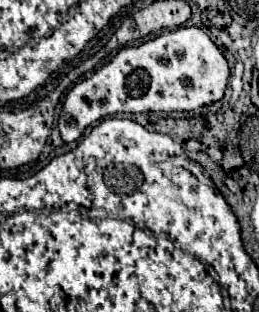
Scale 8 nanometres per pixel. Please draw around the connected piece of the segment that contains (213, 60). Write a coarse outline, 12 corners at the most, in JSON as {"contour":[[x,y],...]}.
{"contour":[[202,29],[120,49],[64,99],[72,143],[116,113],[220,101],[230,69]]}

